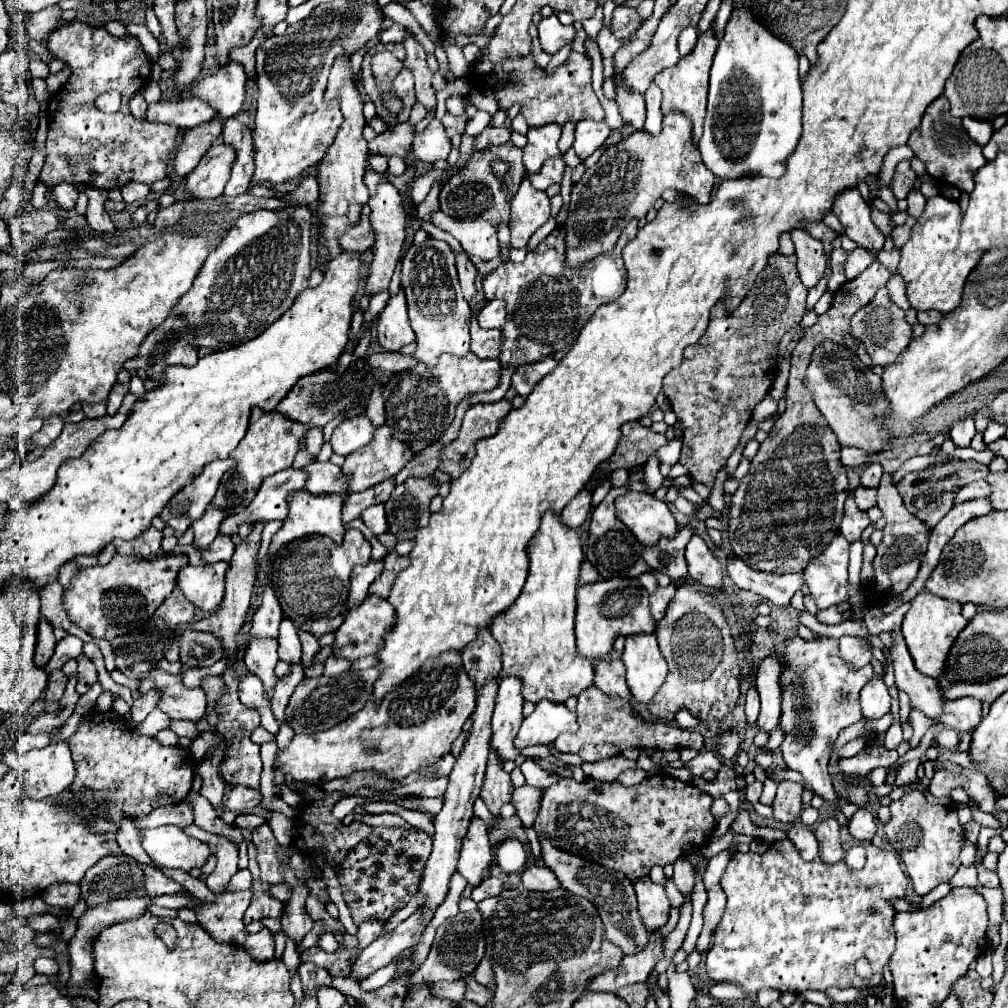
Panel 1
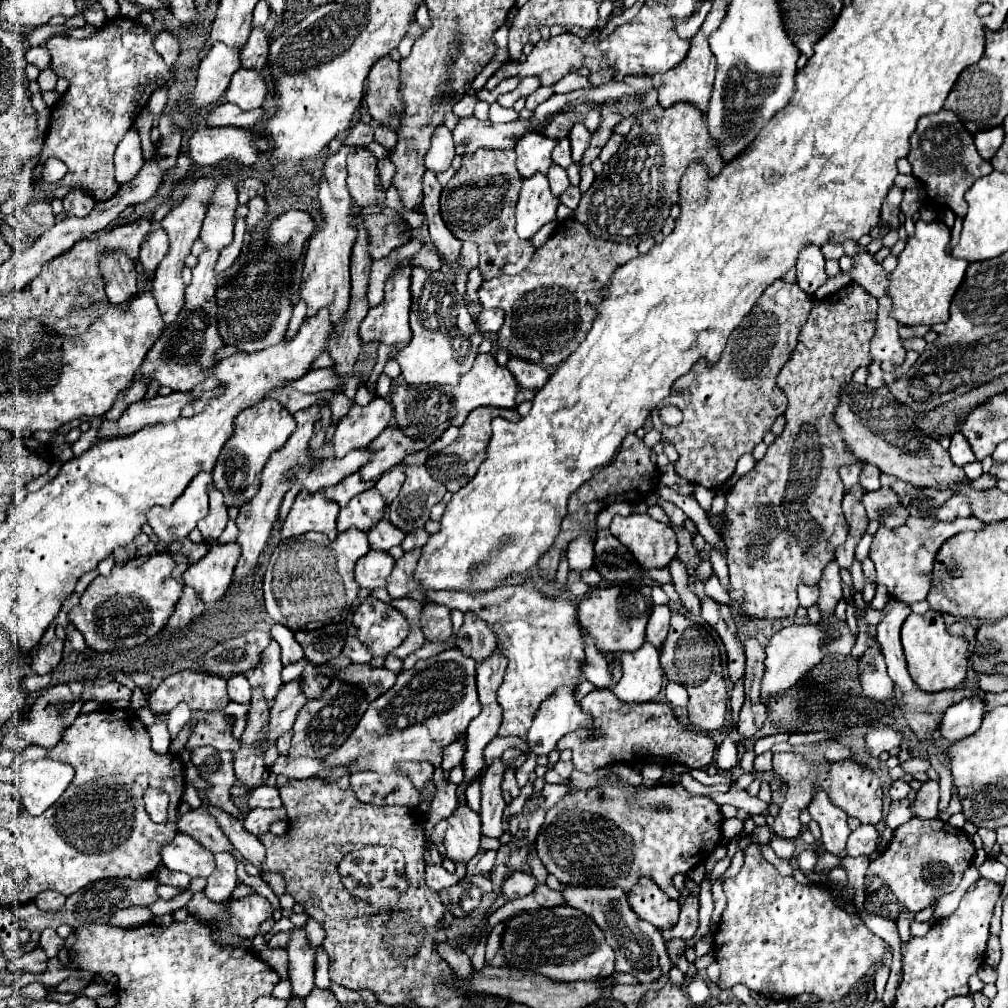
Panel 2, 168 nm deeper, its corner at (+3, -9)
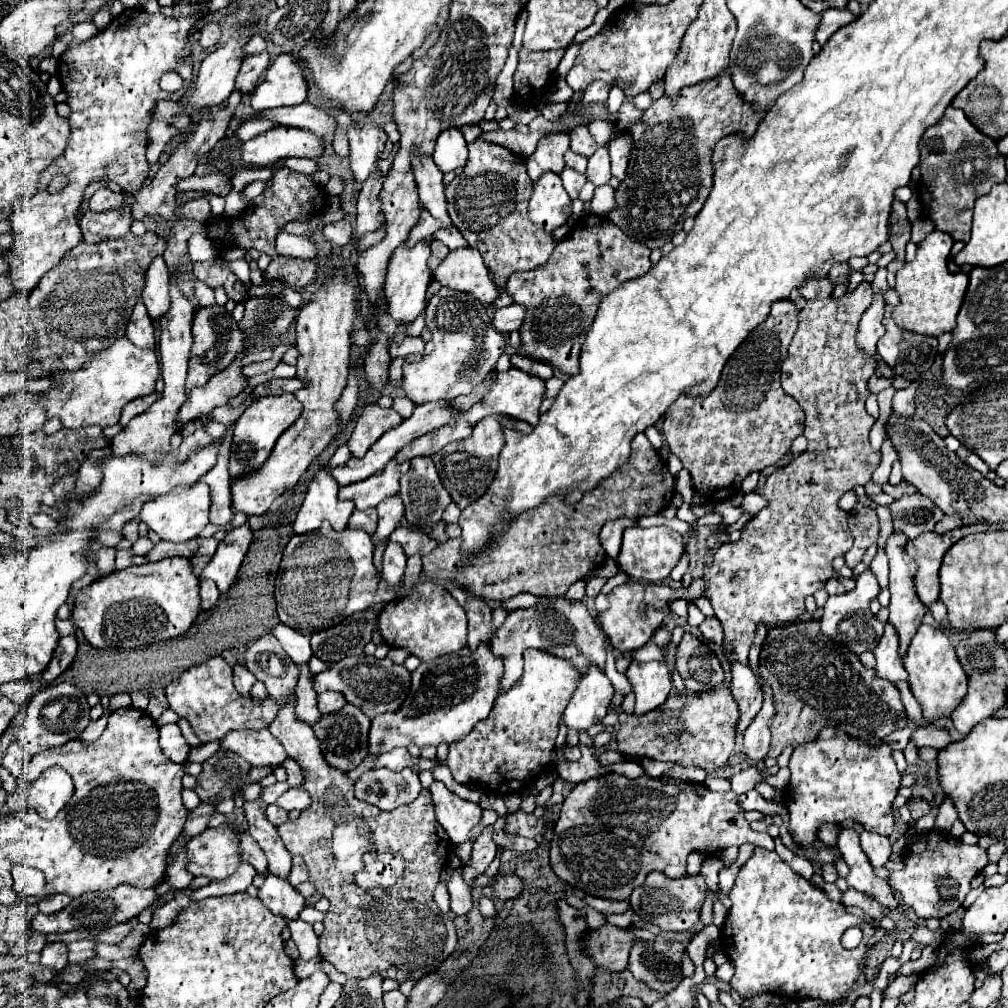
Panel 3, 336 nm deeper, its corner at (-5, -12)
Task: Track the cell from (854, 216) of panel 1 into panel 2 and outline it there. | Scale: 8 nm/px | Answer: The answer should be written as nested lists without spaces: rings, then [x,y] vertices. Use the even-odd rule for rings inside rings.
[[[858,245],[858,253],[852,257],[852,269],[848,275],[852,277],[852,281],[860,283],[874,297],[886,295],[886,287],[890,283],[888,273],[882,269],[876,257],[868,253],[866,247]]]

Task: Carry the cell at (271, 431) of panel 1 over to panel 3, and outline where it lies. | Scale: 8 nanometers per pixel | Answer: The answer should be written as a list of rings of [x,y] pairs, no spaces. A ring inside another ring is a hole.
[[[294,394],[264,396],[264,398],[254,400],[234,424],[232,454],[230,454],[230,462],[228,462],[230,476],[236,478],[236,476],[258,470],[266,462],[266,458],[270,456],[278,436],[298,420],[300,412],[302,412],[302,404],[294,398]]]

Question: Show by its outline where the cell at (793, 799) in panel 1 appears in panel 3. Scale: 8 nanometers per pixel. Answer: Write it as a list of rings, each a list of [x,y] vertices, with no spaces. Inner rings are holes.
[[[822,730],[814,742],[806,746],[796,746],[788,768],[792,770],[792,780],[786,786],[784,804],[790,812],[790,828],[796,832],[796,842],[800,846],[810,846],[818,840],[818,830],[822,824],[840,824],[844,820],[854,820],[864,826],[864,830],[890,836],[894,832],[892,800],[898,794],[900,772],[892,758],[892,748],[888,744],[870,744],[866,738],[850,738],[840,730]]]

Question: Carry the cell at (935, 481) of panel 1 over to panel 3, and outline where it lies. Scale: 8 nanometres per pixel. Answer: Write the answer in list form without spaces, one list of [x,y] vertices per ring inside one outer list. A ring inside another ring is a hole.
[[[900,482],[900,484],[896,484],[896,486],[890,486],[890,484],[886,484],[886,486],[882,486],[882,490],[886,492],[886,494],[890,494],[890,496],[894,496],[894,498],[900,498],[900,496],[904,496],[904,494],[914,494],[916,492],[916,488],[914,486],[910,486],[908,482]]]

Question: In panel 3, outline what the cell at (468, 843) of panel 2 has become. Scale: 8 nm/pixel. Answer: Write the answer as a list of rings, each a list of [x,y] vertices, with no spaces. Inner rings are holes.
[[[432,782],[430,792],[436,810],[436,820],[448,832],[450,840],[454,844],[466,842],[470,830],[480,822],[482,808],[474,802],[458,798],[442,782]]]

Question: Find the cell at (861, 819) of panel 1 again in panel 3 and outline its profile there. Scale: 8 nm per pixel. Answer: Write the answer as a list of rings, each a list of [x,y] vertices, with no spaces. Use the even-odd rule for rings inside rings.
[[[864,830],[860,834],[860,846],[874,868],[882,868],[890,858],[890,840],[886,836]]]

